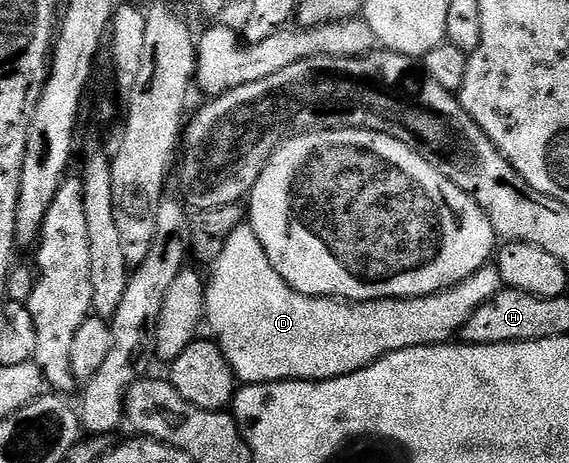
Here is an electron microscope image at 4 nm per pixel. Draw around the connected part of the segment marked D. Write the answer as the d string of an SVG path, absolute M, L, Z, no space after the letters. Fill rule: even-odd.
M248 224L240 225L233 232L226 242L226 248L222 250L222 255L212 264L211 270L212 276L211 274L209 275L205 289L206 320L216 334L214 338L217 346L226 356L227 362L232 365L233 370L236 371L237 379L244 384L255 384L258 382L325 382L331 378L358 372L362 368L374 364L379 358L385 358L390 352L398 352L406 348L414 348L415 346L442 346L451 343L459 335L461 328L470 320L470 316L474 316L474 312L478 312L478 308L482 308L484 304L489 302L502 289L500 269L495 264L489 264L478 268L478 272L474 272L466 280L454 284L449 290L439 290L437 294L427 294L421 298L383 298L377 302L346 302L339 298L308 297L290 288L282 280L282 276L274 270L268 257L264 255L264 249L260 247L257 234L252 231L251 225Z

